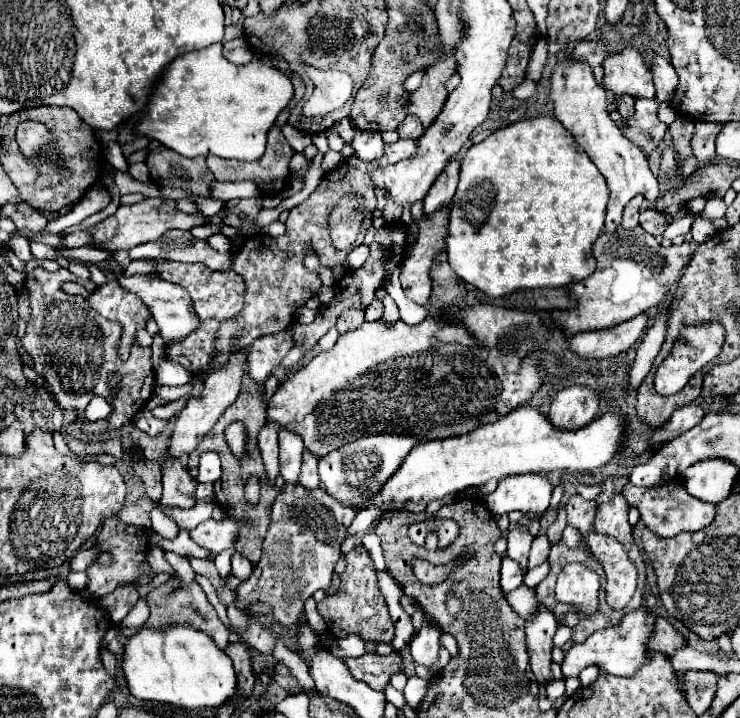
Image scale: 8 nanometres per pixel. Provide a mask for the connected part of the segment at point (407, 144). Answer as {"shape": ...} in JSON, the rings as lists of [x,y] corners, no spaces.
{"shape":[[[399,139],[393,145],[385,145],[385,153],[389,153],[389,157],[397,157],[397,159],[411,157],[411,153],[415,153],[415,141]]]}

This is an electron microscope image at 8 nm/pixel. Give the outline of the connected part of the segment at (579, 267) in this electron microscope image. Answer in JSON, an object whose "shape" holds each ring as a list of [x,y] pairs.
{"shape":[[[533,117],[525,121],[511,123],[507,127],[501,127],[493,131],[483,143],[473,145],[467,149],[463,161],[461,161],[461,173],[459,173],[459,185],[451,207],[451,223],[449,223],[449,235],[447,235],[447,257],[451,269],[469,285],[481,289],[483,293],[491,297],[503,297],[517,289],[535,289],[535,287],[565,287],[569,283],[581,281],[589,277],[595,271],[595,259],[591,257],[591,247],[595,239],[599,237],[603,223],[605,223],[605,207],[609,201],[609,189],[605,183],[605,177],[599,173],[599,169],[589,161],[587,153],[575,145],[575,139],[571,133],[555,119],[555,117]]]}

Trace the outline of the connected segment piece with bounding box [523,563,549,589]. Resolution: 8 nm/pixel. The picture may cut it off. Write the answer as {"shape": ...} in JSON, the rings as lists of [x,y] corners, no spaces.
{"shape":[[[543,563],[543,565],[537,565],[537,567],[533,567],[533,569],[529,569],[527,573],[525,573],[525,585],[527,587],[531,587],[531,589],[535,589],[541,581],[543,581],[543,577],[547,577],[547,569],[549,569],[549,563]]]}

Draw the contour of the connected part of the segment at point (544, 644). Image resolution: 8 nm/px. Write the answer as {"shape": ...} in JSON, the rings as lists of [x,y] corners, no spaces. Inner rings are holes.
{"shape":[[[539,605],[537,615],[525,623],[527,633],[527,649],[529,649],[529,661],[531,671],[539,685],[547,685],[553,681],[551,675],[551,649],[553,649],[553,635],[557,631],[559,623],[555,615]]]}

